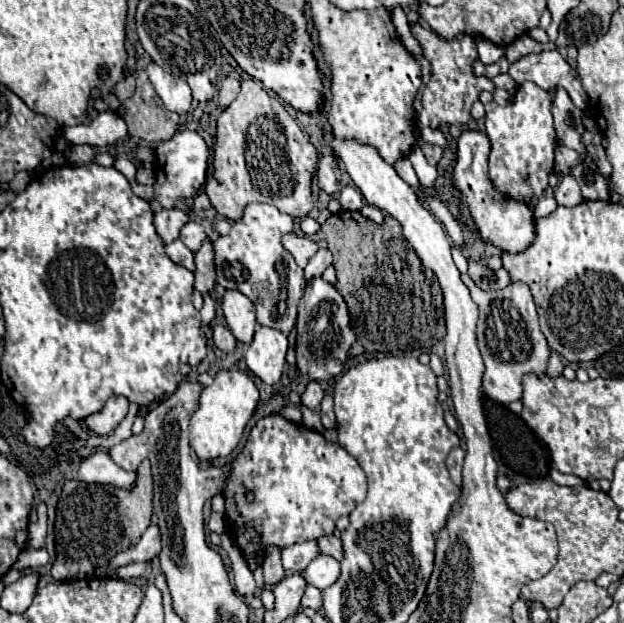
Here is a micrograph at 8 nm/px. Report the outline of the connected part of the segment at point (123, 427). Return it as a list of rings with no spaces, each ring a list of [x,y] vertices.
[[[136,403],[130,404],[130,412],[128,412],[128,416],[118,424],[118,428],[110,434],[110,436],[91,436],[90,439],[95,441],[93,443],[94,447],[104,444],[114,444],[114,442],[120,442],[120,440],[124,440],[124,438],[128,438],[128,436],[132,436],[132,432],[130,432],[130,428],[132,428],[132,422],[134,422],[134,418],[136,418],[136,412],[138,412],[140,407]]]

